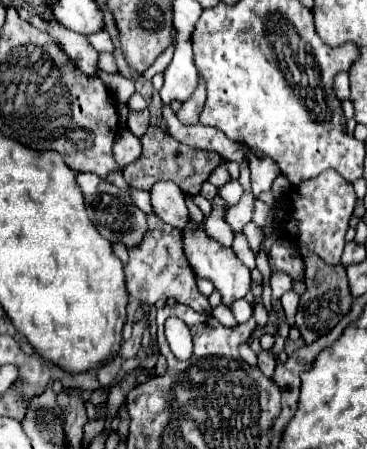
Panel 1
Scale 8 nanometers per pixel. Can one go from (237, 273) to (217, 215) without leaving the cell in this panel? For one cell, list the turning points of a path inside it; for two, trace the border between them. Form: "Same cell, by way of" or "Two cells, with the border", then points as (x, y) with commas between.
Two cells, with the border (203, 226), (204, 232), (206, 232), (206, 234), (212, 240), (216, 240), (216, 242), (218, 242), (220, 246), (223, 246), (224, 248), (232, 247)

